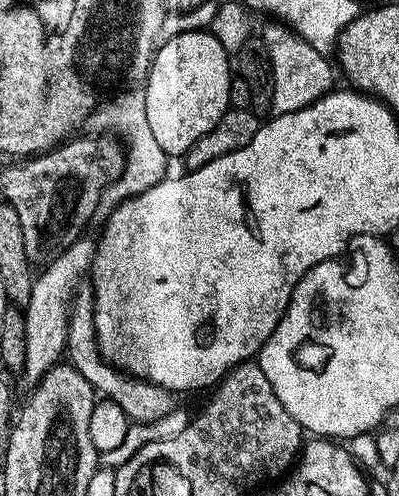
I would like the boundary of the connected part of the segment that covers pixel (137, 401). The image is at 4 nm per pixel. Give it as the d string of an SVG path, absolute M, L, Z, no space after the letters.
M80 288L75 291L74 301L70 307L70 325L66 343L67 357L72 357L69 358L71 365L75 366L82 376L86 376L86 380L97 395L117 402L124 410L124 415L133 423L156 422L159 418L166 417L172 410L173 391L158 386L155 382L133 376L102 357L96 340L96 326L92 323L93 305L94 299L87 289Z

